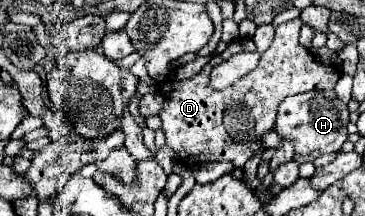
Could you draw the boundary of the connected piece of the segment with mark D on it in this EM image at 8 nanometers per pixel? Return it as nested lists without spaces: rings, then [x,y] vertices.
[[[300,18],[282,23],[275,28],[273,44],[261,52],[261,60],[253,72],[239,78],[225,90],[213,90],[209,86],[211,70],[223,60],[239,54],[243,50],[253,52],[255,44],[251,38],[241,38],[229,42],[227,48],[217,54],[203,70],[187,80],[169,80],[161,84],[165,94],[165,108],[159,114],[163,120],[163,132],[167,144],[177,152],[181,162],[187,166],[227,160],[235,168],[243,168],[247,160],[263,152],[263,136],[273,130],[277,106],[283,98],[307,90],[333,90],[341,78],[341,70],[333,64],[317,62],[315,56],[299,44],[299,34],[303,23]]]

